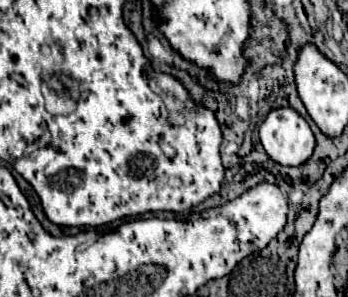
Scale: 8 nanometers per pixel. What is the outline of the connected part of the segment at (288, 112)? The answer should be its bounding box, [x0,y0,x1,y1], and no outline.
[259,106,315,166]

